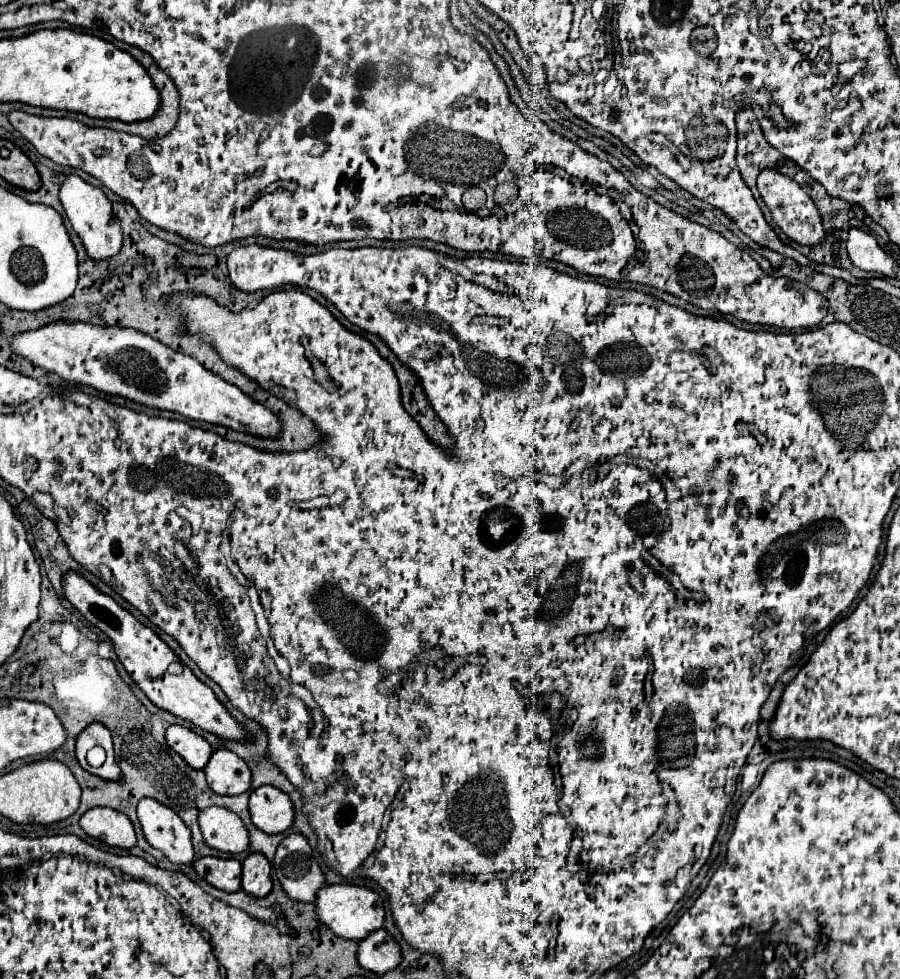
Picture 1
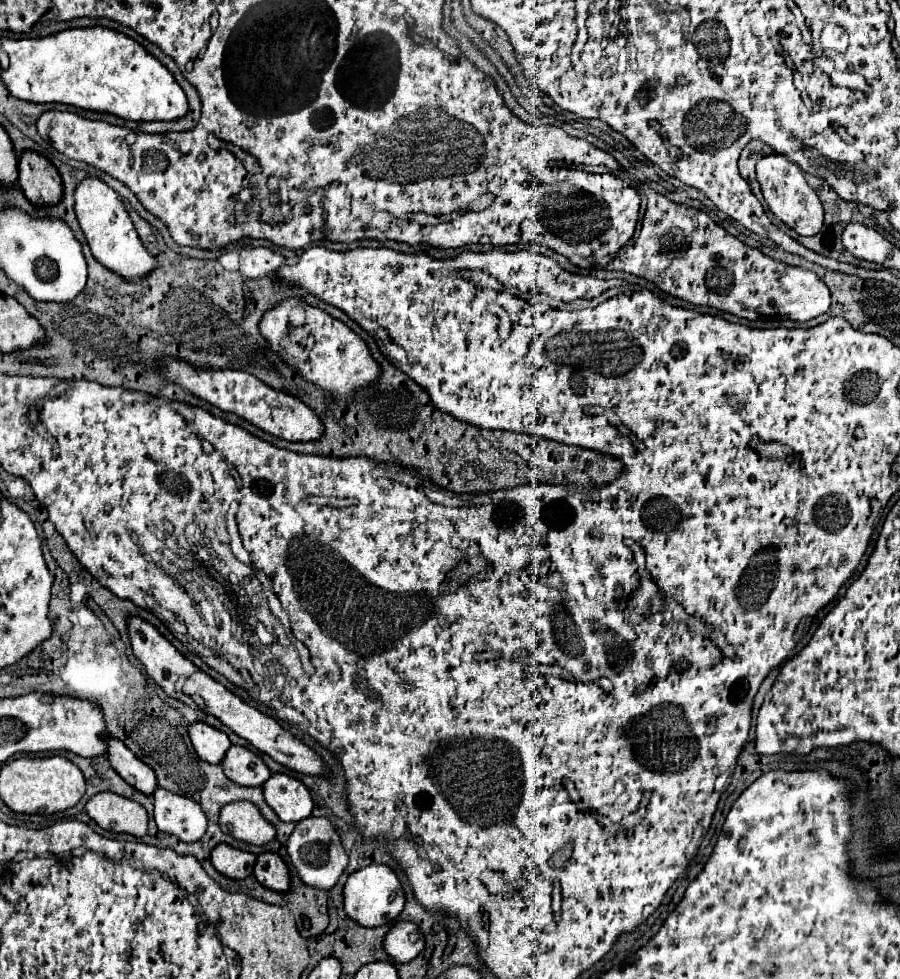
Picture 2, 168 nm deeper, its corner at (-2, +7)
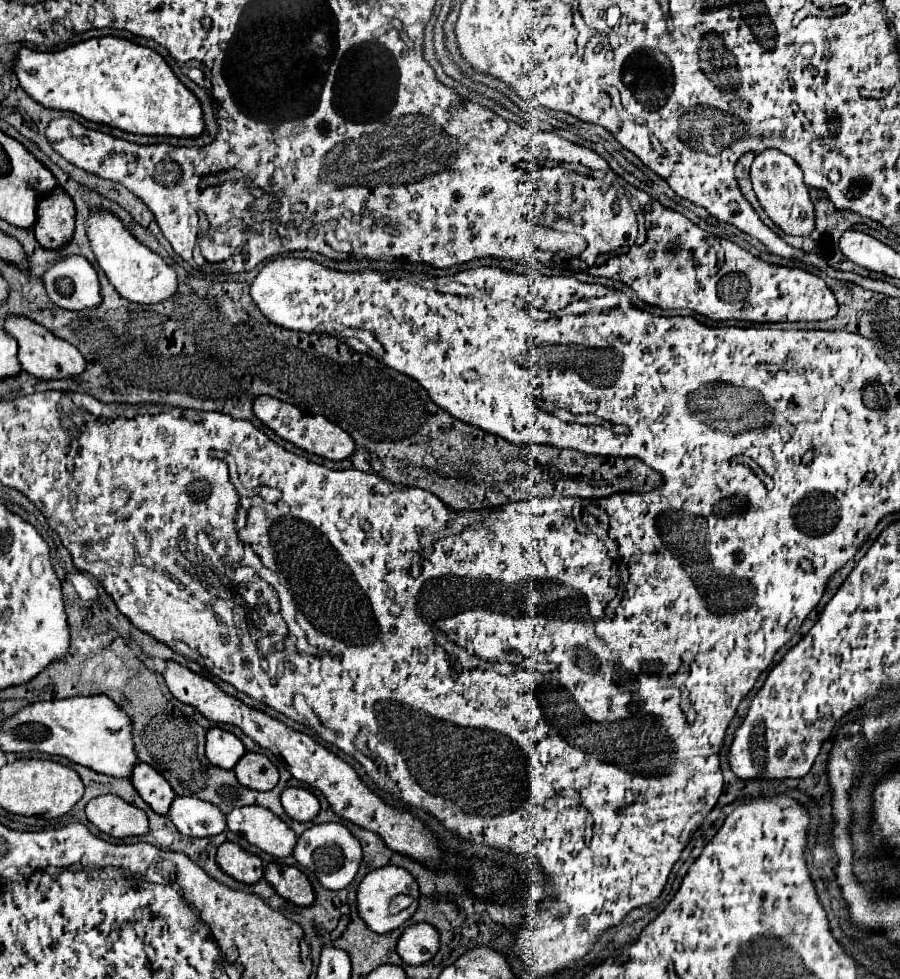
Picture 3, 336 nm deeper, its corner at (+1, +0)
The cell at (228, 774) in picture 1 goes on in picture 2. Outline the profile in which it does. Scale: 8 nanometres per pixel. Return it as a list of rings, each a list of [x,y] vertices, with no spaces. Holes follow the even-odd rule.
[[[232,746],[226,752],[222,766],[226,776],[240,786],[262,786],[272,776],[264,760],[244,746]]]

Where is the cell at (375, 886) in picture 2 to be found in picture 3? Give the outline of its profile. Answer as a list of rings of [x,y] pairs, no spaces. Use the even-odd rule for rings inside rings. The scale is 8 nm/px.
[[[395,865],[379,867],[379,869],[375,869],[375,871],[369,871],[369,873],[363,877],[363,881],[359,883],[359,887],[357,887],[357,913],[359,913],[359,917],[365,921],[365,925],[367,925],[373,933],[379,933],[379,935],[389,933],[389,931],[397,929],[399,925],[403,925],[403,923],[415,913],[415,909],[417,909],[417,895],[419,895],[417,891],[419,891],[419,887],[417,887],[417,883],[415,883],[415,879],[413,879],[405,869],[399,869],[399,867],[395,867]],[[397,893],[411,895],[415,901],[413,901],[407,909],[403,909],[403,911],[399,911],[399,913],[395,913],[395,915],[391,917],[391,915],[387,913],[387,907],[389,907],[391,897],[397,895]]]

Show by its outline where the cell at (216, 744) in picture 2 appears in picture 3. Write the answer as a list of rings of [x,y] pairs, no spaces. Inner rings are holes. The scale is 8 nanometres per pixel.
[[[219,727],[207,729],[205,739],[207,739],[207,743],[205,743],[205,757],[215,767],[233,769],[235,763],[239,761],[239,757],[245,753],[243,743],[233,733],[223,731]]]

